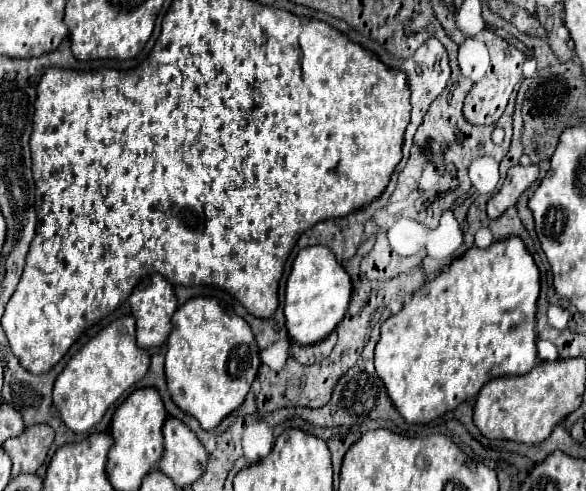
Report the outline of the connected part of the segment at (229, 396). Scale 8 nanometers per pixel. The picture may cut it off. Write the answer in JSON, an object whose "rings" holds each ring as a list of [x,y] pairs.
{"rings":[[[207,296],[191,298],[177,310],[177,330],[167,342],[167,388],[173,402],[197,418],[203,430],[215,430],[223,418],[245,402],[259,366],[259,348],[253,332],[233,310],[221,308],[215,298]]]}

